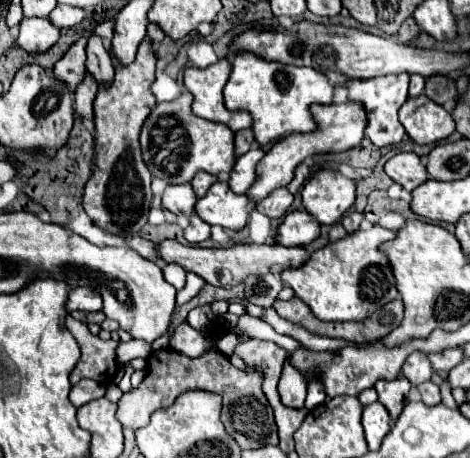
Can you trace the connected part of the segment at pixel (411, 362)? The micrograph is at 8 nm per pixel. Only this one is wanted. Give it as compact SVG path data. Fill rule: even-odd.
M418 351L408 355L402 365L402 377L406 377L410 385L420 385L428 381L432 377L432 371L430 371L430 363L426 363L426 355Z

